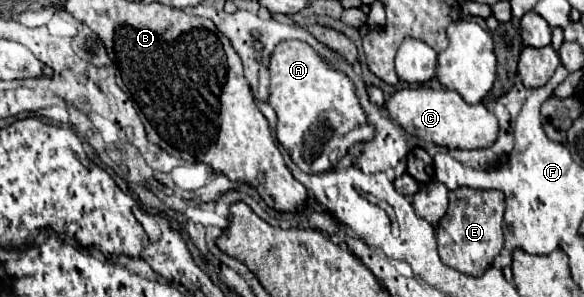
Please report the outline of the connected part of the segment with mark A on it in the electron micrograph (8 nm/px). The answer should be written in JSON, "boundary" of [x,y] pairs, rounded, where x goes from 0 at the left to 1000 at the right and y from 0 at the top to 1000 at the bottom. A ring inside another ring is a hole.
{"boundary":[[[515,138],[478,145],[461,205],[461,253],[461,354],[474,380],[474,475],[515,576],[563,576],[594,522],[598,495],[639,468],[639,428],[628,414],[601,266],[570,239],[529,152]]]}

